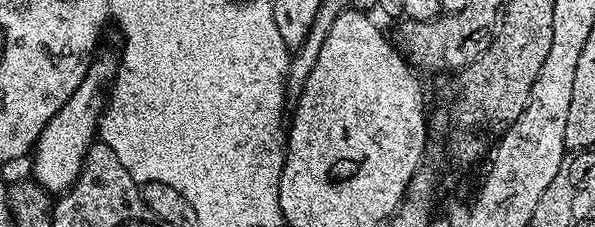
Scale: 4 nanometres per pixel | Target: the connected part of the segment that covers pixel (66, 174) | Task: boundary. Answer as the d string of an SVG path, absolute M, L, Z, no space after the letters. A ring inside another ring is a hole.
M115 53L93 57L86 76L78 88L62 104L56 115L46 124L34 147L32 174L36 183L46 188L49 194L59 196L74 185L80 175L86 152L97 141L100 118L104 114L106 95L116 81L118 58ZM101 57L101 58L100 58Z

